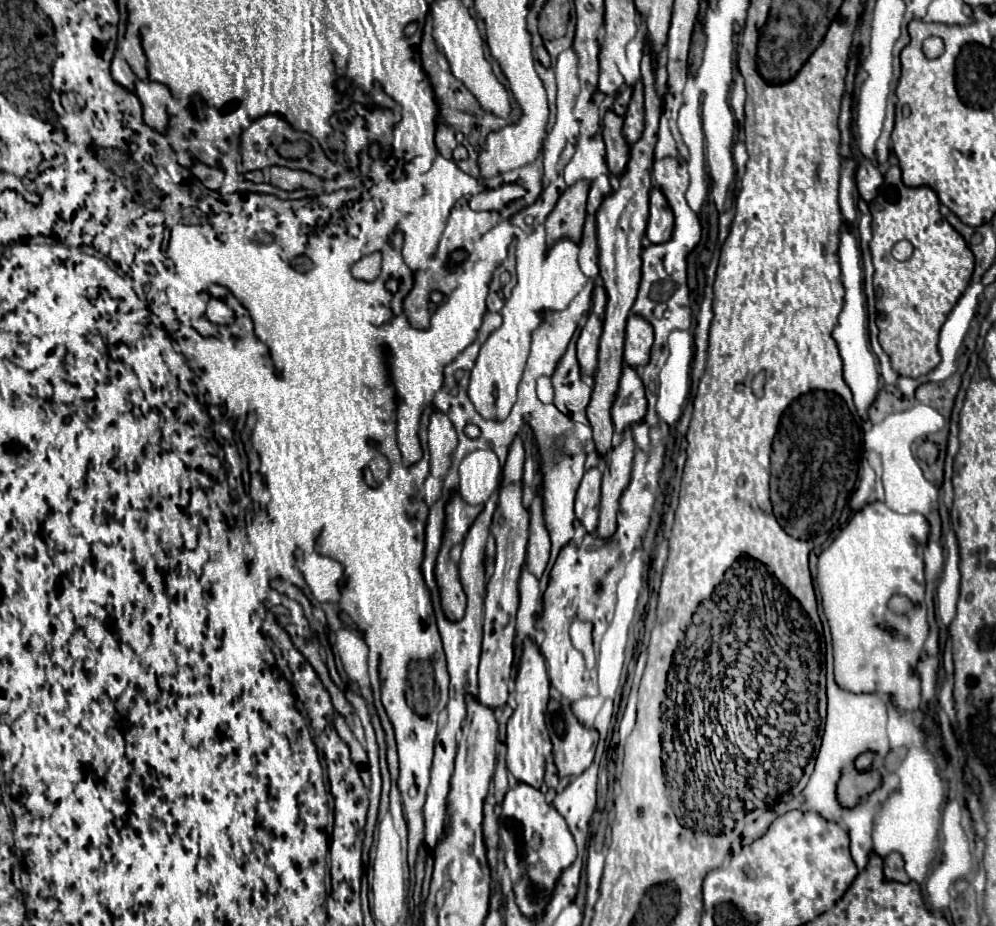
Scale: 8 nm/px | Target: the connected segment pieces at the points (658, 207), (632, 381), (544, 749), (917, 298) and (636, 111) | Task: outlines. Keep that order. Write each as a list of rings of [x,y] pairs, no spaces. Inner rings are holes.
[[[652,188],[650,192],[650,218],[648,218],[648,228],[646,228],[646,238],[652,244],[662,244],[670,240],[674,228],[674,214],[668,206],[666,196],[662,194],[660,188]]]
[[[624,366],[618,394],[612,406],[612,420],[614,420],[616,432],[624,434],[628,428],[642,422],[642,418],[646,416],[646,410],[648,410],[648,402],[644,394],[644,384],[634,368]]]
[[[524,644],[524,654],[520,660],[518,676],[516,676],[516,710],[508,720],[508,734],[506,734],[506,768],[508,772],[520,782],[528,784],[534,788],[542,786],[544,780],[544,762],[546,756],[552,752],[552,742],[546,730],[546,706],[548,706],[548,690],[550,690],[550,680],[546,672],[546,662],[540,650],[532,644]]]
[[[890,166],[884,174],[884,182],[878,188],[876,198],[868,204],[872,214],[872,240],[870,240],[870,254],[874,264],[874,290],[876,290],[876,324],[878,324],[878,340],[882,350],[890,356],[890,364],[894,372],[908,378],[918,378],[934,370],[940,362],[938,354],[938,330],[946,316],[954,308],[954,302],[962,296],[966,286],[970,284],[974,272],[974,256],[968,250],[964,238],[946,222],[946,218],[938,212],[938,196],[932,188],[920,186],[910,188],[902,182],[902,174],[898,166]],[[898,240],[908,240],[914,246],[914,254],[906,262],[896,262],[890,254],[892,246]]]
[[[638,82],[634,86],[634,94],[628,106],[628,112],[624,116],[624,138],[628,144],[634,144],[642,136],[644,128],[644,86]]]

